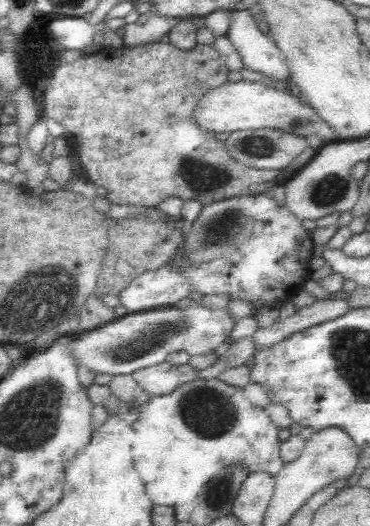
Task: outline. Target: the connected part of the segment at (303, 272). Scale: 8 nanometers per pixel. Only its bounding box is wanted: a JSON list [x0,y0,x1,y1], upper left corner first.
[119,192,315,313]

